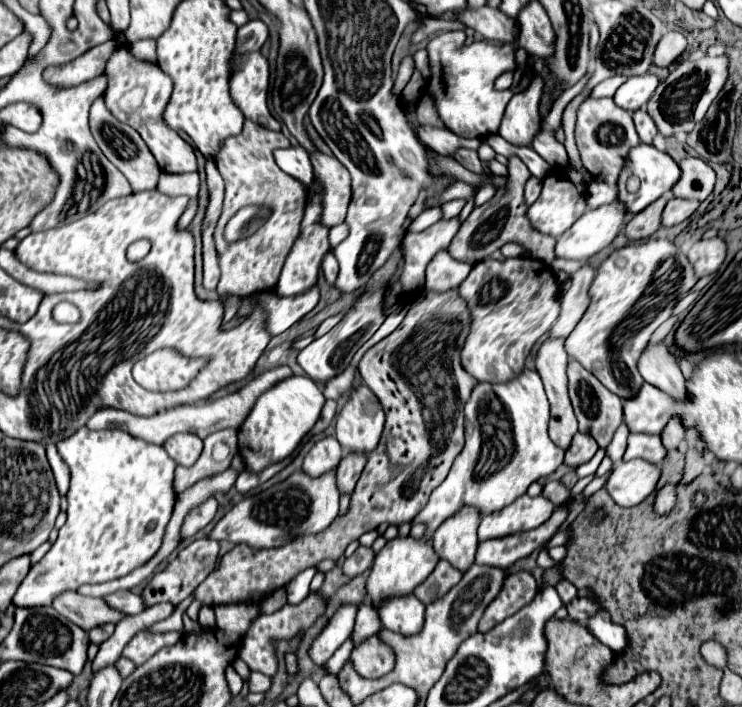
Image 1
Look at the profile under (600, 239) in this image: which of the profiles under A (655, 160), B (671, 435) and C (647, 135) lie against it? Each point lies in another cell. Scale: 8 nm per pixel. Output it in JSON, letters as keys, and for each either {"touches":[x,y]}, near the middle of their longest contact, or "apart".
{"A":{"touches":[623,208]},"B":"apart","C":"apart"}

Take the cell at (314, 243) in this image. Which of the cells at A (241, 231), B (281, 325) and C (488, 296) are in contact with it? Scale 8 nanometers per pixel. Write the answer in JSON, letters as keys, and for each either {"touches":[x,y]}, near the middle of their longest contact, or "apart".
{"A":"apart","B":{"touches":[296,293]},"C":"apart"}

